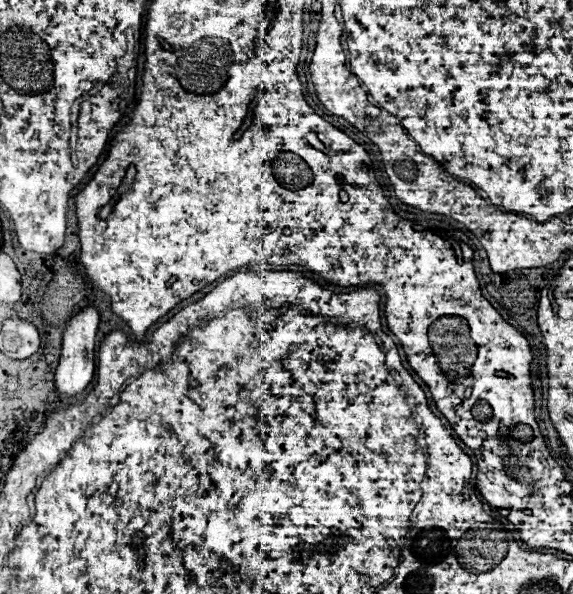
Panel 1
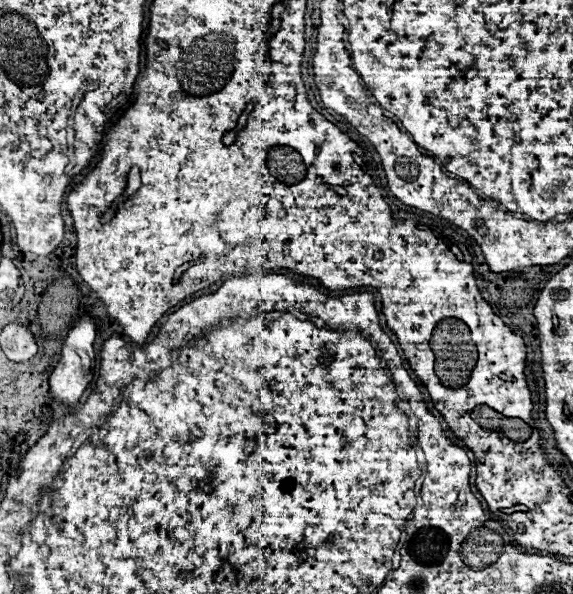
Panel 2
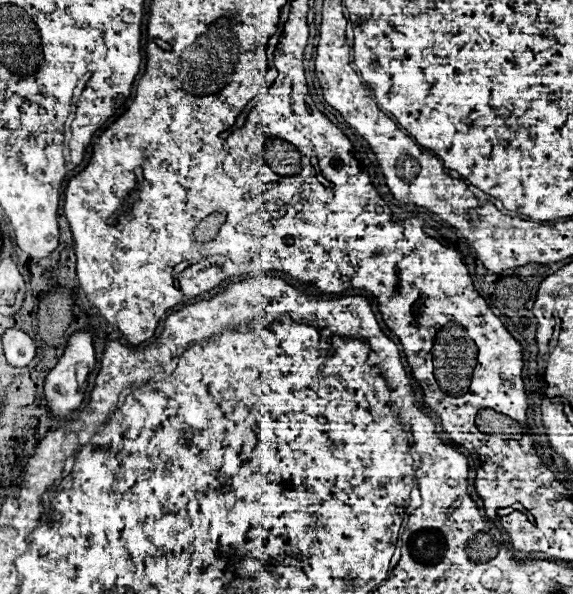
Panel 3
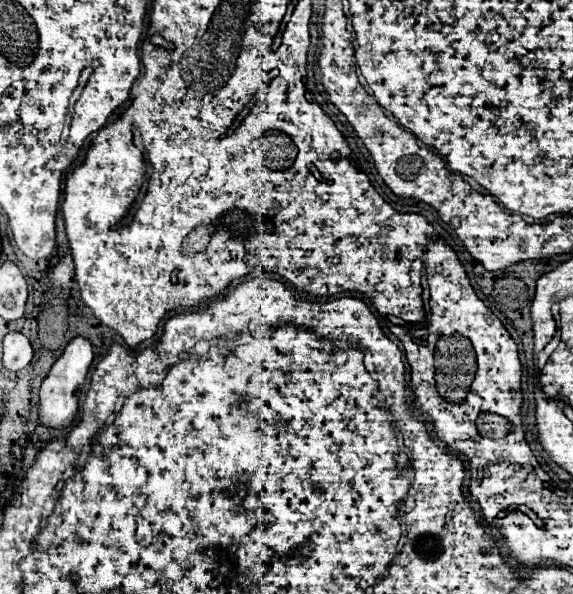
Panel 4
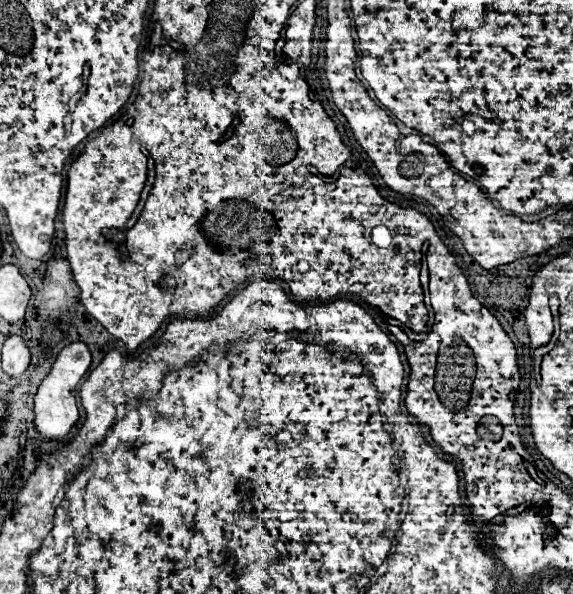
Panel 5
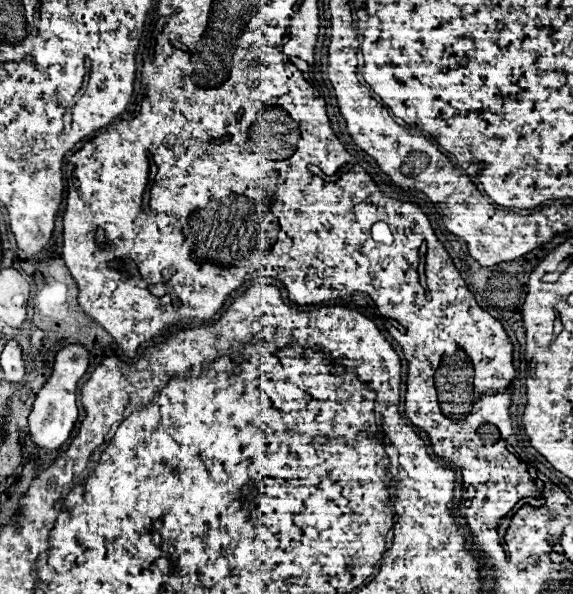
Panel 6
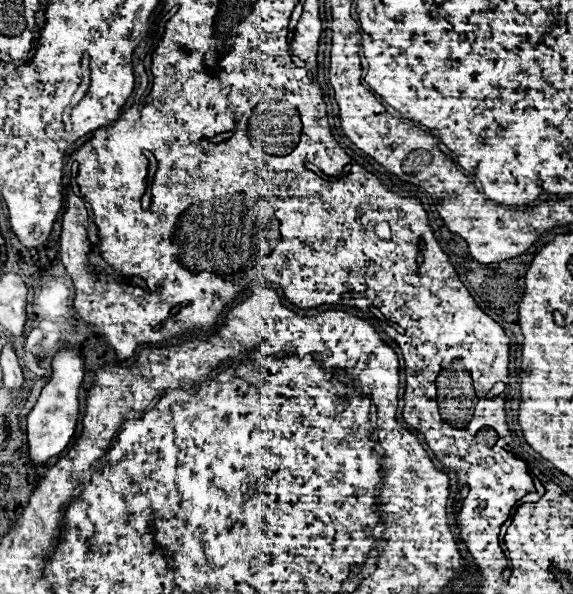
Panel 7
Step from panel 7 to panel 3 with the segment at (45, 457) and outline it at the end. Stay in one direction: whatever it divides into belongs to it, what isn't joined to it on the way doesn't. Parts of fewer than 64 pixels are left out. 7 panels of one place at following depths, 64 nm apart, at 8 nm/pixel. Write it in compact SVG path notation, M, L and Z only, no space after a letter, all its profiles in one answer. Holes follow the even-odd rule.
M76 332L70 336L68 346L62 354L62 358L58 360L58 364L52 368L52 372L46 376L44 382L44 400L48 404L48 410L58 416L58 418L66 418L68 414L72 414L84 396L84 384L86 384L86 376L84 372L90 372L94 368L94 346L92 346L92 334L90 332Z

